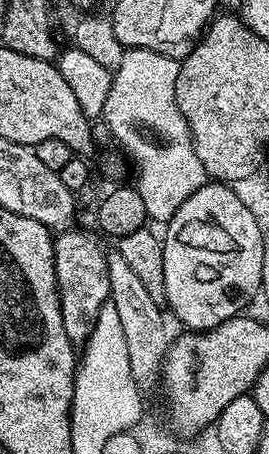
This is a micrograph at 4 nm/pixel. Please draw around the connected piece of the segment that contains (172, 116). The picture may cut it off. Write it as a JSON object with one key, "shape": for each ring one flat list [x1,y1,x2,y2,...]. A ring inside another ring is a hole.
{"shape":[[127,49,124,58,121,59,121,65,113,71,112,86,109,87,109,95,105,99,101,116,102,123,107,124,108,131,119,140,118,148,129,158,133,173,135,169,133,187,141,195,145,211,152,222,170,221,173,214,181,207,181,203,185,203,189,195,196,193,209,181,201,159,197,159,195,154,191,128,187,126,187,120,183,118,183,112,179,109,177,100,179,66,180,62,176,58,157,55,157,51]]}

